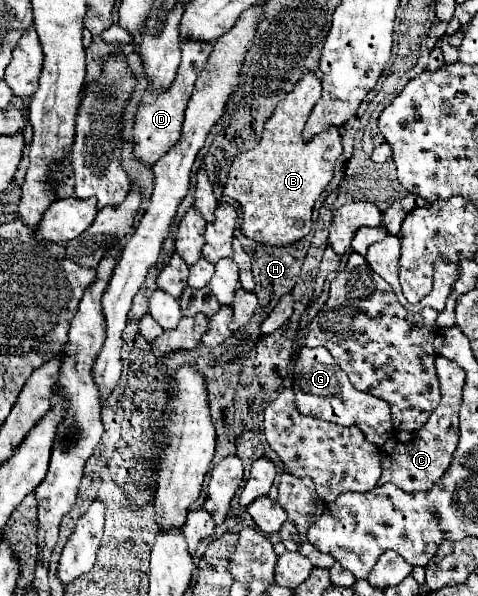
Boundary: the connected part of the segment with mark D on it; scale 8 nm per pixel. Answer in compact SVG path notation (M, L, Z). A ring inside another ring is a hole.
M186 40L182 44L182 62L178 66L174 84L160 94L150 94L148 102L140 102L138 114L136 114L136 124L134 124L134 154L144 164L152 166L160 156L164 156L168 152L170 146L174 146L178 142L178 136L182 132L186 104L192 96L192 88L198 78L198 72L202 72L202 64L206 64L210 52L212 52L212 44L206 44L200 40Z

